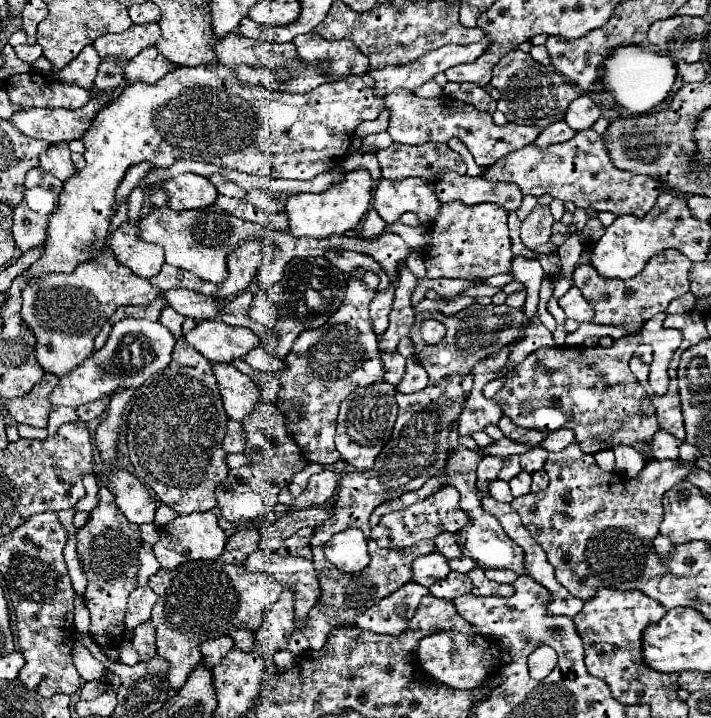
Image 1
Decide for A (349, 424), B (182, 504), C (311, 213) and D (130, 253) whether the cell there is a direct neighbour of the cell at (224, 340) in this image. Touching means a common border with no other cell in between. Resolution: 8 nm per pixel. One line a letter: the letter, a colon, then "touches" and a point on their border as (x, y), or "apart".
A: apart
B: touches (196, 349)
C: apart
D: apart

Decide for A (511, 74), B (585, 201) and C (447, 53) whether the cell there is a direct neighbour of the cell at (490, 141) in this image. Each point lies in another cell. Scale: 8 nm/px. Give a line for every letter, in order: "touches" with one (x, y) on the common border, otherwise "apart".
A: touches (526, 125)
B: touches (508, 153)
C: touches (399, 88)

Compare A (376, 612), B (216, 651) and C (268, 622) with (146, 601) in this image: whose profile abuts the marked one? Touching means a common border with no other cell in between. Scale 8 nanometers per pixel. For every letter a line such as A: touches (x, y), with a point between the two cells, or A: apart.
A: apart
B: apart
C: apart

